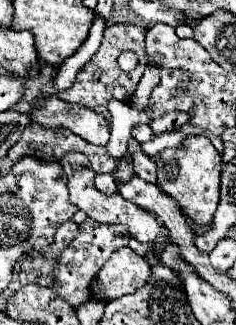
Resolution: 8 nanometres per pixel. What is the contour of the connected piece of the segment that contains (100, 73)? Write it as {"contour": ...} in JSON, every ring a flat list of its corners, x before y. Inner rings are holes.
{"contour":[[114,24,114,26,108,26,104,30,104,38,102,38,102,44,100,44,98,52,82,66,82,70,76,76,76,82,68,90,58,92,58,98,64,100,64,102,86,106,86,108,94,110,96,114,104,116,110,122,108,102,110,100,120,100,120,102,128,104,130,96,134,94,134,90,136,90,136,86,138,86,138,82,144,74,144,68,148,64,146,62,146,52,144,52,144,36,146,36,146,28,140,26,140,24],[124,50,132,50,138,56,138,66,136,66,134,72,122,72,118,68,116,60]]}

